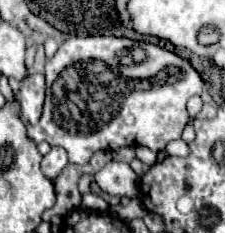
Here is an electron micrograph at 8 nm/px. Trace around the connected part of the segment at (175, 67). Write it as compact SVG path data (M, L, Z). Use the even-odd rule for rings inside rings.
M71 36L67 42L61 44L57 54L47 60L45 66L45 78L47 78L47 98L43 106L43 114L39 124L27 124L27 138L35 144L47 142L51 146L61 146L69 154L71 164L87 164L93 152L97 150L119 150L121 146L147 146L155 152L163 150L169 142L179 140L181 132L189 120L187 116L187 100L195 94L201 94L203 90L203 78L201 74L191 66L187 58L181 58L179 54L151 44L151 42L139 42L129 38L117 38L117 36ZM77 62L103 62L107 70L115 74L115 88L113 92L91 92L91 78L77 80Z

